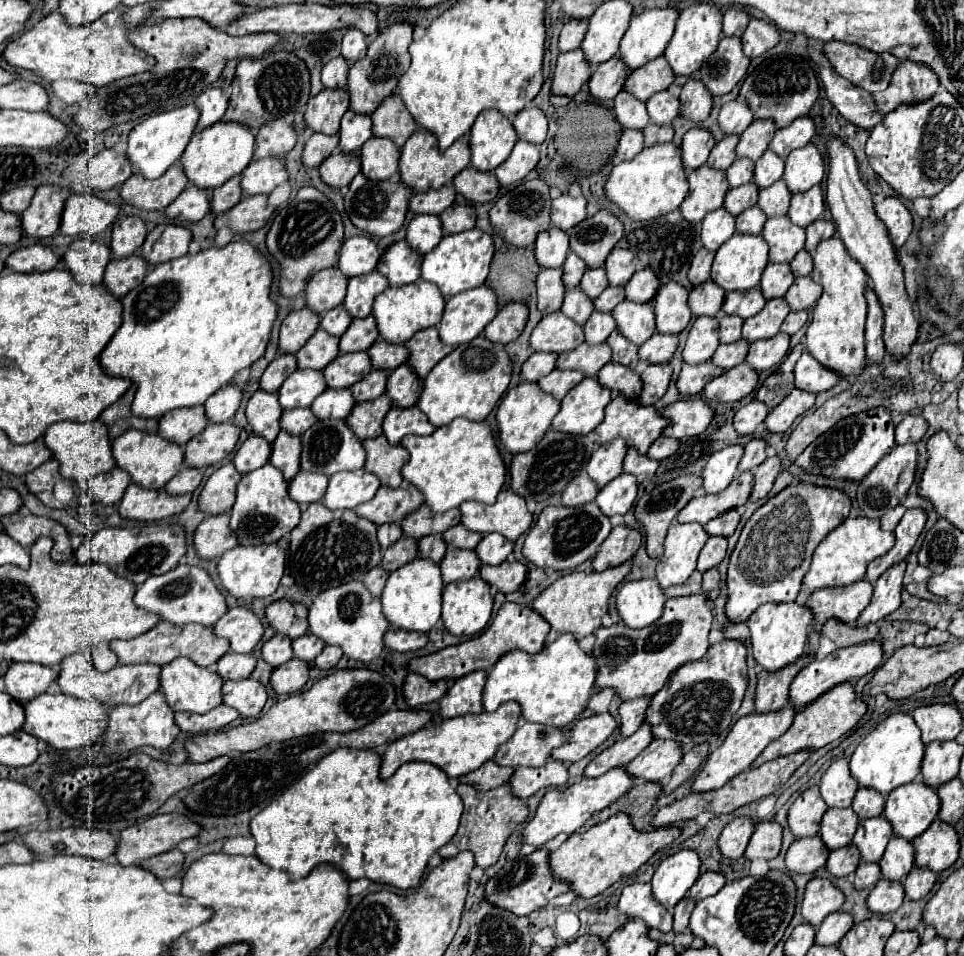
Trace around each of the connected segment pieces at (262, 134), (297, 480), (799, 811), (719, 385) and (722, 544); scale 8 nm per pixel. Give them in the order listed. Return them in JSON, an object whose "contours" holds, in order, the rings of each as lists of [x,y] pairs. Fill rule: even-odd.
{"contours":[[[[275,119],[259,129],[253,159],[261,159],[261,157],[269,157],[269,155],[283,157],[295,147],[295,143],[297,143],[295,127],[285,123],[283,119]]],[[[297,473],[289,481],[289,497],[297,503],[315,503],[321,501],[327,489],[327,475],[319,473]]],[[[817,787],[803,791],[789,809],[789,827],[795,837],[813,837],[819,833],[821,817],[825,815],[827,805]]],[[[741,363],[729,371],[725,371],[723,375],[711,379],[707,383],[707,387],[703,389],[703,393],[707,399],[719,399],[723,403],[739,401],[757,387],[757,381],[759,381],[757,371],[747,367],[745,363]]],[[[709,537],[707,543],[703,545],[701,553],[699,553],[699,561],[697,561],[697,569],[701,573],[705,573],[711,567],[717,567],[727,551],[727,539],[725,537]]]]}

